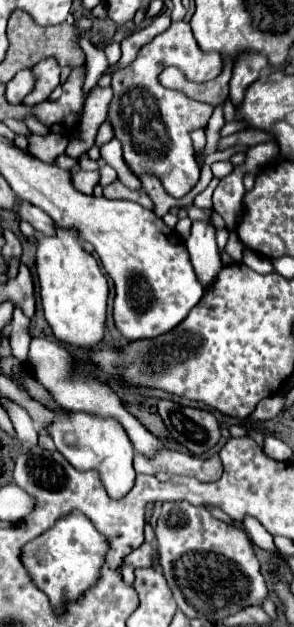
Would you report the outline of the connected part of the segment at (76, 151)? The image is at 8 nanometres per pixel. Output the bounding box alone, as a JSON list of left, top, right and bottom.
[66,88,112,158]

